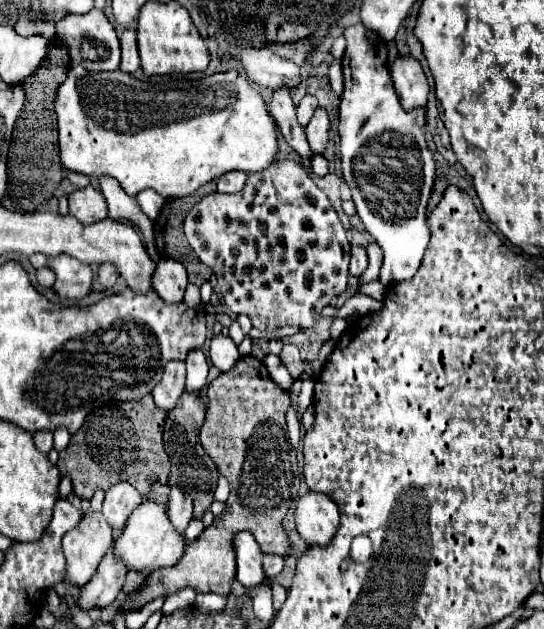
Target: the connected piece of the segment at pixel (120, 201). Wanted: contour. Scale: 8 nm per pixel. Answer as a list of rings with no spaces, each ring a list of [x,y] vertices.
[[[99,177],[97,179],[97,187],[99,191],[103,193],[105,201],[107,201],[107,217],[109,219],[127,219],[131,221],[133,225],[137,225],[141,231],[143,231],[143,237],[145,237],[145,245],[147,245],[147,251],[153,259],[161,259],[157,247],[155,247],[155,237],[153,237],[153,223],[151,219],[141,211],[141,207],[137,205],[137,201],[133,197],[129,197],[123,187],[113,179],[113,177]]]

